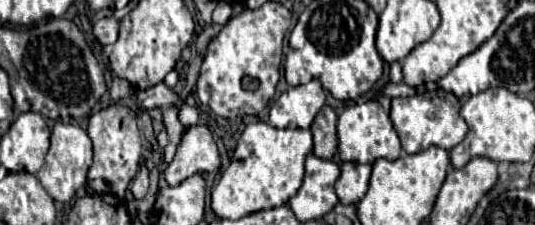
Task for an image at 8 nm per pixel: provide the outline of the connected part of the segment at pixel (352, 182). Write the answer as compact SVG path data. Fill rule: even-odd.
M343 163L341 165L341 177L335 183L337 197L343 205L359 203L363 195L367 193L371 177L371 165L357 165L357 163Z

